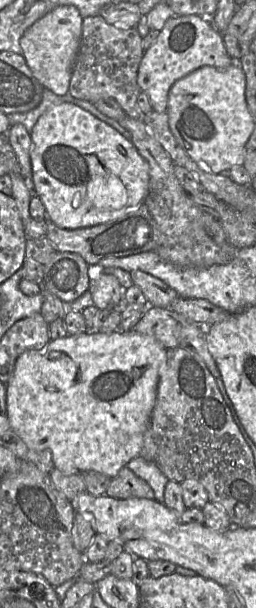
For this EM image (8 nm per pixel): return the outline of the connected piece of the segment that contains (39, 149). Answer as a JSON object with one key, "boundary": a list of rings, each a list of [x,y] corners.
{"boundary":[[[63,102],[46,110],[29,133],[34,194],[44,204],[46,217],[63,229],[91,227],[114,220],[144,202],[149,185],[149,164],[133,143],[110,125],[79,106]]]}

